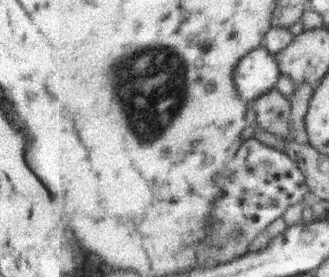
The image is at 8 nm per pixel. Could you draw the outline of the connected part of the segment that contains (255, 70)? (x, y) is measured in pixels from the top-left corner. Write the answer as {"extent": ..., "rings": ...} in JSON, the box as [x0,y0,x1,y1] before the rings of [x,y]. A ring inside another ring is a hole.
{"extent":[234,47,282,103],"rings":[[[262,47],[252,50],[234,70],[234,81],[239,89],[239,95],[248,103],[259,99],[276,87],[277,81],[282,81],[280,63],[276,54]]]}

